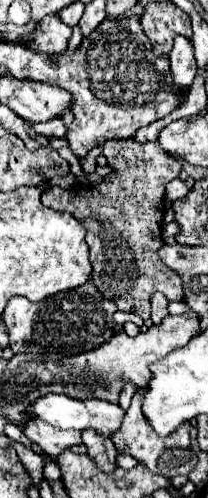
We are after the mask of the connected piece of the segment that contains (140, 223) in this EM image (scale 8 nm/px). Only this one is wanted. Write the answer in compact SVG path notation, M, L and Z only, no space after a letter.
M133 138L125 142L107 142L103 146L103 156L107 158L107 166L113 170L113 174L105 176L101 184L97 186L81 186L75 184L71 188L59 188L51 186L43 190L41 202L53 210L59 212L71 212L87 230L87 244L89 244L89 260L93 266L91 282L97 286L97 290L103 294L103 298L115 302L119 310L139 314L143 320L149 320L149 300L155 292L165 294L167 300L183 300L183 288L181 278L163 262L159 262L159 246L163 246L161 240L161 224L163 224L163 208L165 208L165 186L173 178L179 176L181 164L177 156L171 156L171 152L163 150L159 140L153 142L137 142Z

